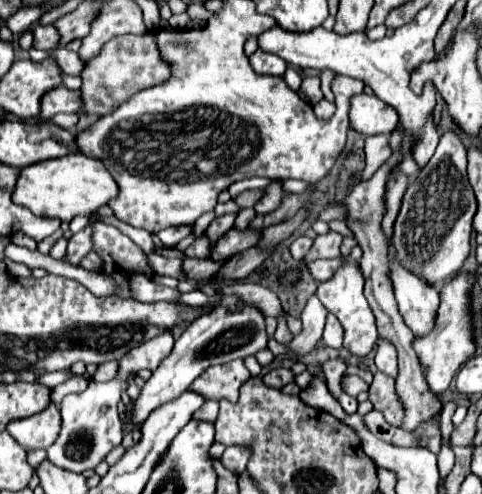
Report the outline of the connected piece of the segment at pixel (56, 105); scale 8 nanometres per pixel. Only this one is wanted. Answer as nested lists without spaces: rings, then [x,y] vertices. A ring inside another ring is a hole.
[[[58,86],[56,90],[50,90],[42,96],[42,118],[50,118],[58,112],[78,112],[82,106],[82,98],[78,90],[68,90],[66,86]]]

